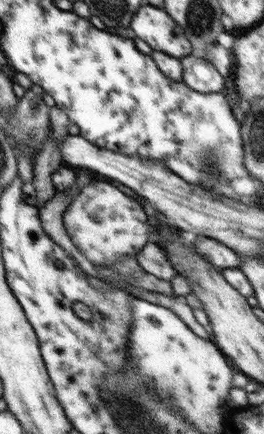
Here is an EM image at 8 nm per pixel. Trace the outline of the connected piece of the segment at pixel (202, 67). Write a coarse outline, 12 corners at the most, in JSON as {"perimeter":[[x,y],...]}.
{"perimeter":[[204,58],[180,59],[182,82],[193,91],[220,91],[224,78]]}

